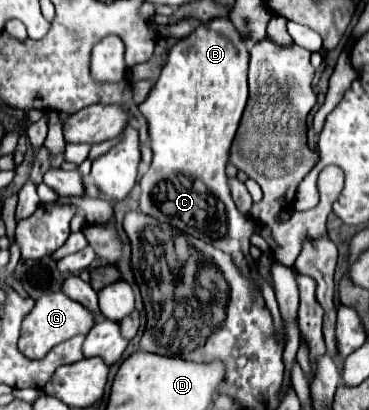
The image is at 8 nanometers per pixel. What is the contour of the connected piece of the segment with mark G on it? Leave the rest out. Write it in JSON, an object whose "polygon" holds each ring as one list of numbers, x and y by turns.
{"polygon":[[61,291,51,293,47,297,37,299,33,311,25,317,21,327,21,337,19,337,19,351,29,359,41,359,57,343,63,343,75,335,87,335,95,323,97,319,87,307,83,307,81,303,75,303,73,299,67,299]]}

